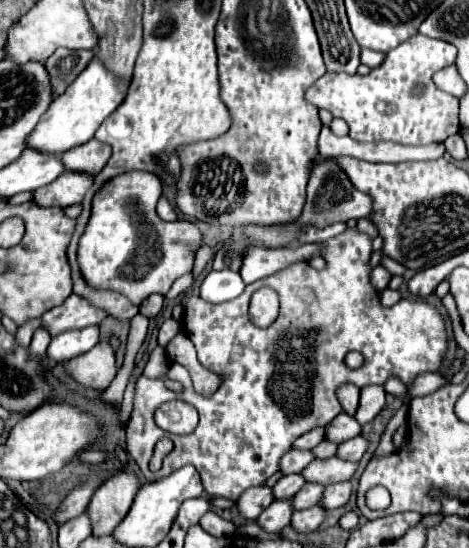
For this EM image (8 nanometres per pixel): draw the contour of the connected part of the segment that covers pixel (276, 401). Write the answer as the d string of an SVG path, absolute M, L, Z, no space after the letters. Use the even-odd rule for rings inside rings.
M347 228L343 234L327 242L325 248L325 270L315 270L309 264L293 264L281 272L275 272L273 276L261 278L253 284L249 284L241 296L223 302L223 304L207 304L199 296L191 296L185 302L185 334L197 348L197 360L201 366L217 372L223 380L219 390L205 398L199 396L193 390L191 376L185 366L171 364L167 378L181 382L183 390L173 392L169 390L163 380L151 380L141 376L135 390L135 410L133 418L127 426L127 452L129 456L139 464L143 476L149 482L155 482L159 478L169 476L171 472L179 470L185 464L191 464L201 474L203 486L211 498L229 498L237 500L247 488L261 486L269 476L277 472L281 456L291 448L293 440L301 434L317 428L327 426L339 412L341 404L337 404L335 390L339 384L351 382L351 384L385 384L389 374L399 376L405 384L409 384L419 372L435 372L441 366L441 360L447 350L447 336L445 336L445 324L443 316L425 300L419 298L407 298L403 302L397 302L393 308L383 308L379 304L379 294L369 282L369 256L371 256L371 238L365 234L359 234L355 228ZM263 286L273 288L279 294L281 310L277 320L269 328L257 328L251 324L247 316L251 294ZM349 352L361 352L365 362L361 368L353 370L347 368L345 356ZM169 400L183 400L197 408L199 412L199 426L195 432L185 436L175 436L165 430L161 430L153 422L155 410ZM167 436L173 440L173 450L163 458L163 466L157 472L149 470L149 460L153 456L155 442Z

